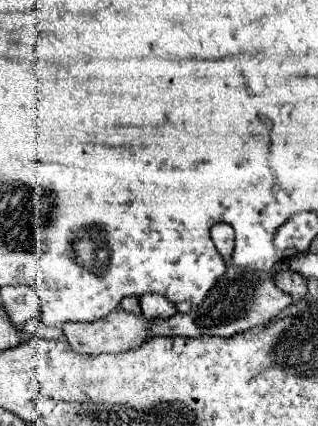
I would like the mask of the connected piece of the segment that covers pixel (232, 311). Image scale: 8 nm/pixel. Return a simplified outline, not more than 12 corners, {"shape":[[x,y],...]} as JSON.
{"shape":[[235,234],[211,238],[225,276],[189,314],[153,320],[151,336],[233,336],[271,322],[293,298],[275,272],[231,264]]}

